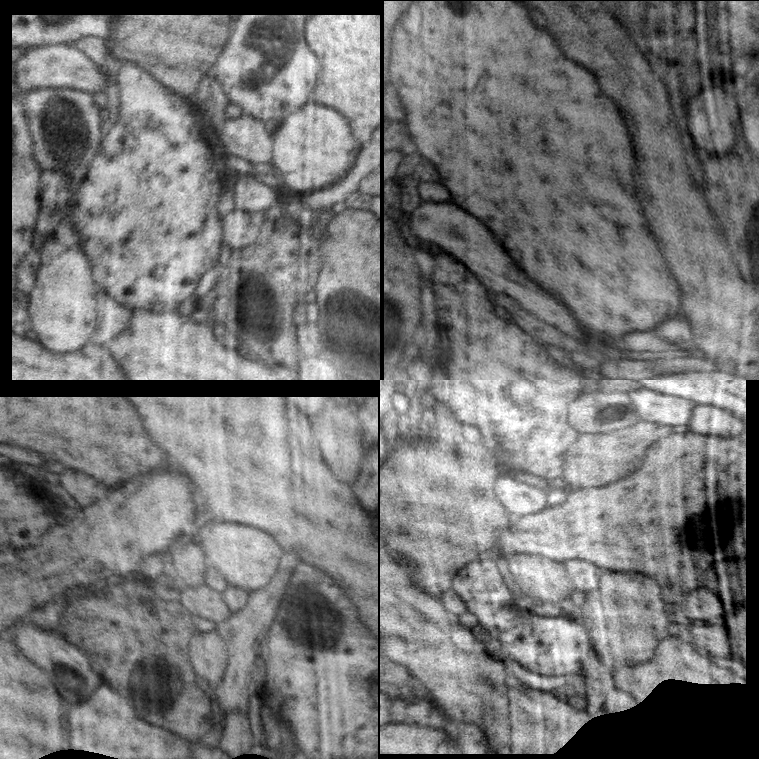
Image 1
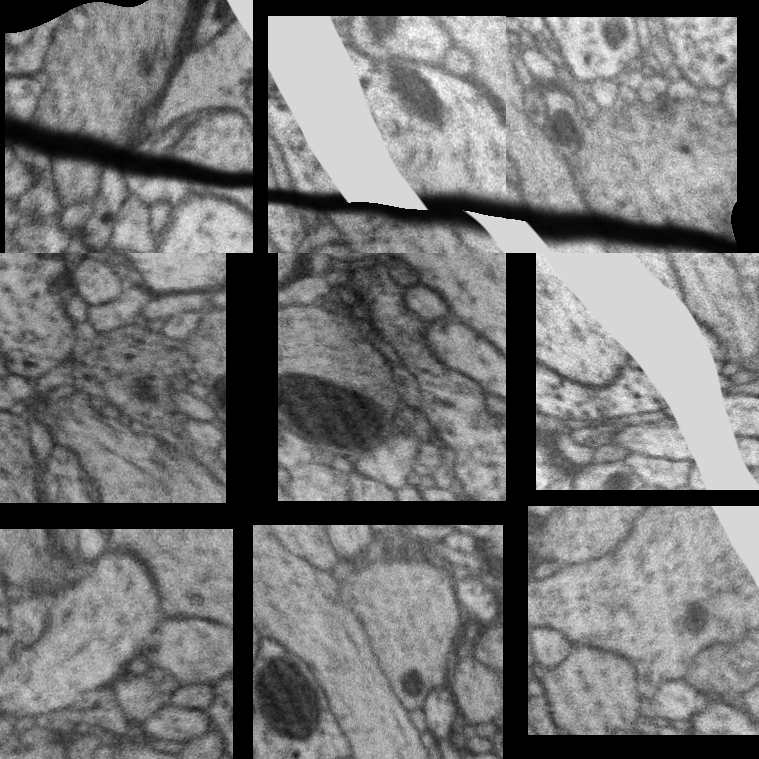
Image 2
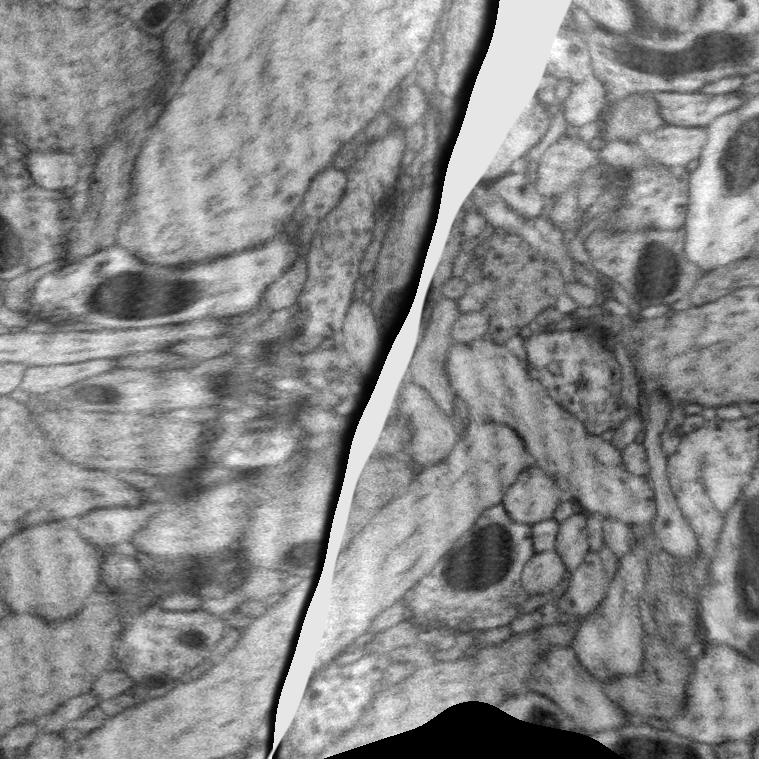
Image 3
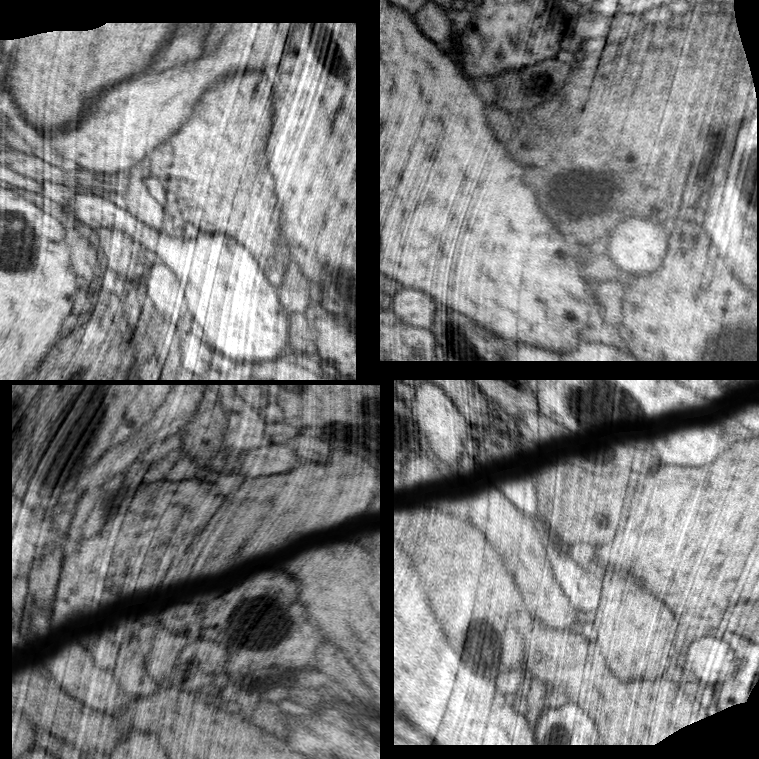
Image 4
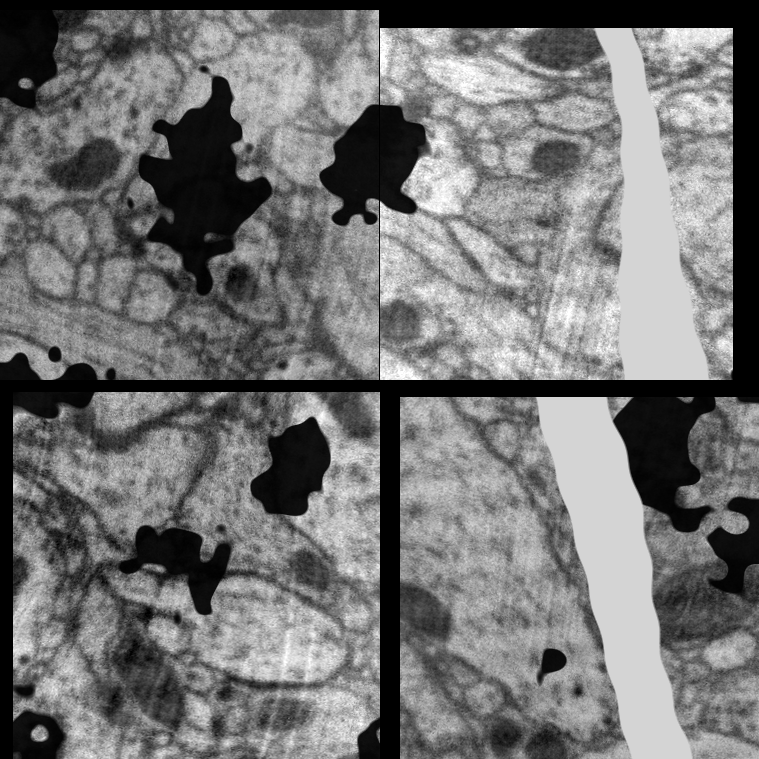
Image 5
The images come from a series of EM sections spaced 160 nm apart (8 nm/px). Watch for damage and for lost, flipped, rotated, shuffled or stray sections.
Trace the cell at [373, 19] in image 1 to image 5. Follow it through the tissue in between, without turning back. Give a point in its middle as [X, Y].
[228, 520]

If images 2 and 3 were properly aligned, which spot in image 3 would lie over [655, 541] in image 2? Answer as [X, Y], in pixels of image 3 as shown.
[6, 447]

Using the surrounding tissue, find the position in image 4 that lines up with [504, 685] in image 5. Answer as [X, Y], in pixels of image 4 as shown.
[432, 281]

